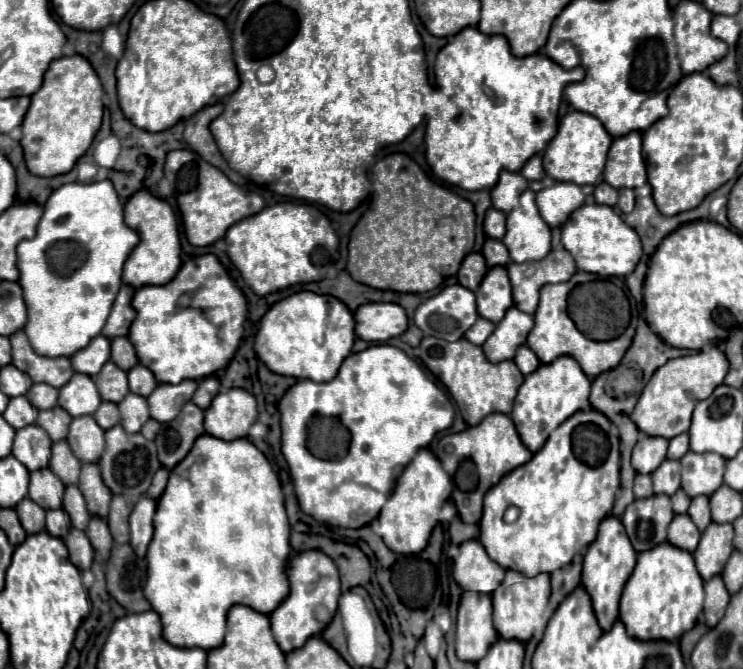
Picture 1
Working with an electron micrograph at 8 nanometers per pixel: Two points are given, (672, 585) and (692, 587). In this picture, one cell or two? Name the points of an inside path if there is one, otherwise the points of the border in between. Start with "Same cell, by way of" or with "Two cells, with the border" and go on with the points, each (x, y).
Same cell, by way of (694, 582)

